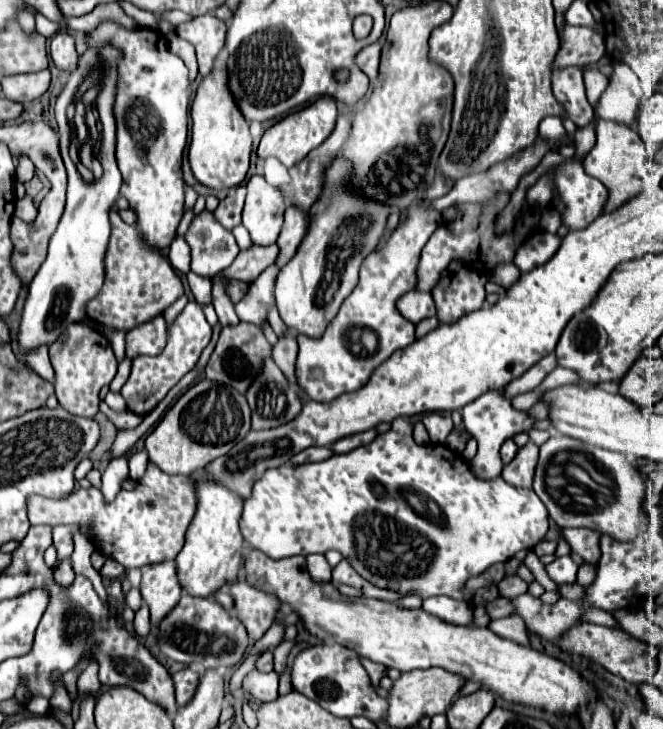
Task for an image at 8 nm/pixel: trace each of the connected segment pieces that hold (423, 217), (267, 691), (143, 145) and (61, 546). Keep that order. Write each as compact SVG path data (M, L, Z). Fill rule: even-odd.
M417 205L409 209L409 219L395 229L387 245L369 253L359 271L359 283L343 301L335 321L319 341L299 335L297 381L309 399L329 403L343 393L351 393L367 385L371 373L391 357L397 349L415 341L415 323L407 321L397 309L395 301L417 285L417 265L421 249L431 233L441 225L439 213L423 213Z
M251 671L243 679L243 689L259 701L275 701L279 697L279 675L275 671L271 673Z
M103 21L93 31L85 35L85 43L89 49L101 51L111 45L121 51L121 59L117 61L117 85L115 85L115 105L113 117L117 123L117 165L123 175L123 197L131 203L131 209L137 213L137 227L145 235L145 241L155 249L165 249L175 237L177 225L183 217L183 173L181 173L181 157L187 143L187 121L189 121L189 77L185 63L169 51L167 39L147 27L127 29L115 21Z
M71 525L53 527L53 545L57 547L59 559L73 555L73 539L71 539L73 531L75 531L75 527L71 527Z

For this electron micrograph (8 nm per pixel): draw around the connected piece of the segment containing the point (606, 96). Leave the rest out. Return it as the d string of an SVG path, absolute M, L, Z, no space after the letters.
M613 63L613 75L609 79L607 89L595 103L595 111L605 119L633 125L641 95L643 91L641 91L641 83L637 75L631 69L617 67Z

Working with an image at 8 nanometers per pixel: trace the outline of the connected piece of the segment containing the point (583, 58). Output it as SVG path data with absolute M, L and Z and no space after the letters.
M567 25L567 33L563 33L561 49L555 57L555 65L589 65L591 61L599 61L605 55L603 35L591 27L571 27Z

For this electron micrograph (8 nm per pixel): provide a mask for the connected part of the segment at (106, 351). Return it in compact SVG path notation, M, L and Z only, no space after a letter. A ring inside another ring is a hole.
M75 323L67 327L61 341L49 347L49 355L55 369L55 395L59 405L73 415L93 417L99 411L101 387L111 383L117 373L117 359L107 337L87 323Z

